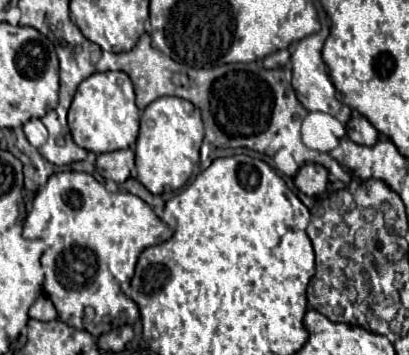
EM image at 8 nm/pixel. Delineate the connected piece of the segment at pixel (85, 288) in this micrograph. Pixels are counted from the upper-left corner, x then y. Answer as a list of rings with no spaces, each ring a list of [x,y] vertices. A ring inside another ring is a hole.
[[[76,171],[52,175],[48,183],[38,191],[32,211],[28,213],[24,223],[26,239],[42,239],[48,243],[48,251],[42,255],[42,265],[46,269],[44,291],[50,295],[60,319],[64,323],[70,323],[70,327],[86,329],[92,335],[102,335],[104,331],[110,331],[112,325],[132,325],[136,319],[140,319],[136,303],[122,291],[122,284],[131,280],[134,275],[138,255],[146,247],[168,241],[172,233],[174,231],[162,219],[158,219],[152,207],[144,203],[140,197],[126,191],[110,193],[92,175]],[[86,307],[94,309],[92,323],[84,321]]]

